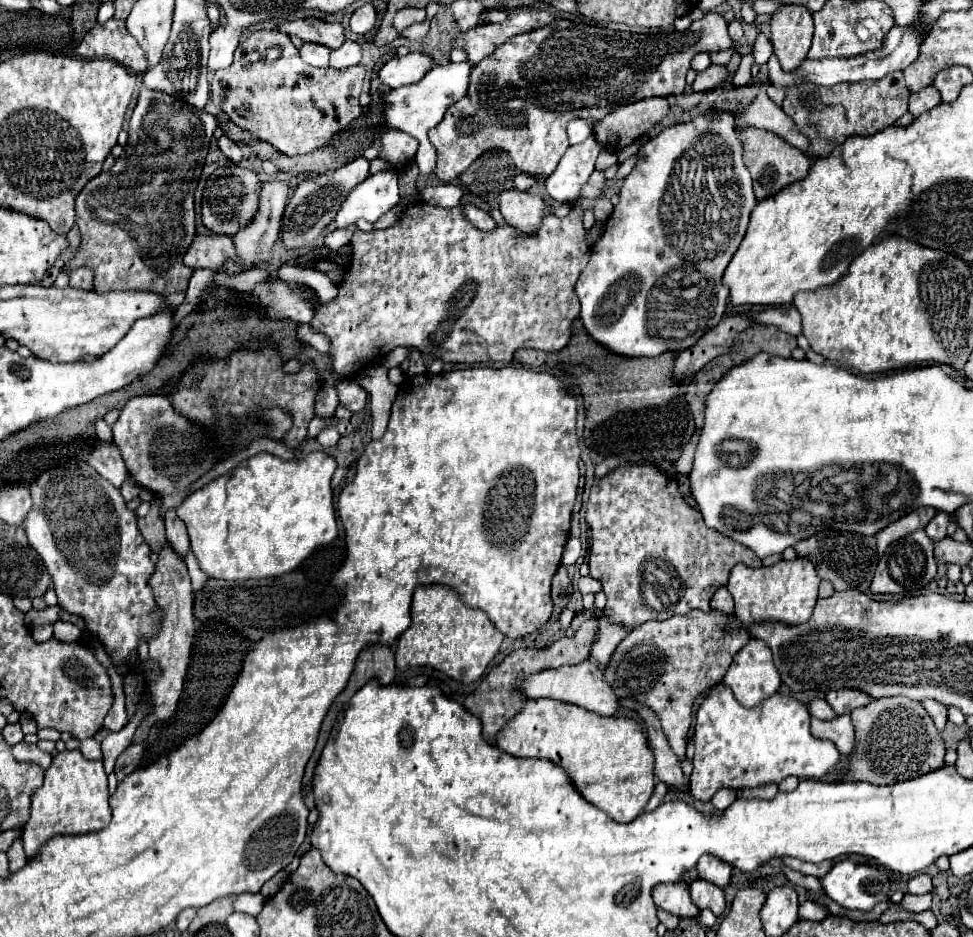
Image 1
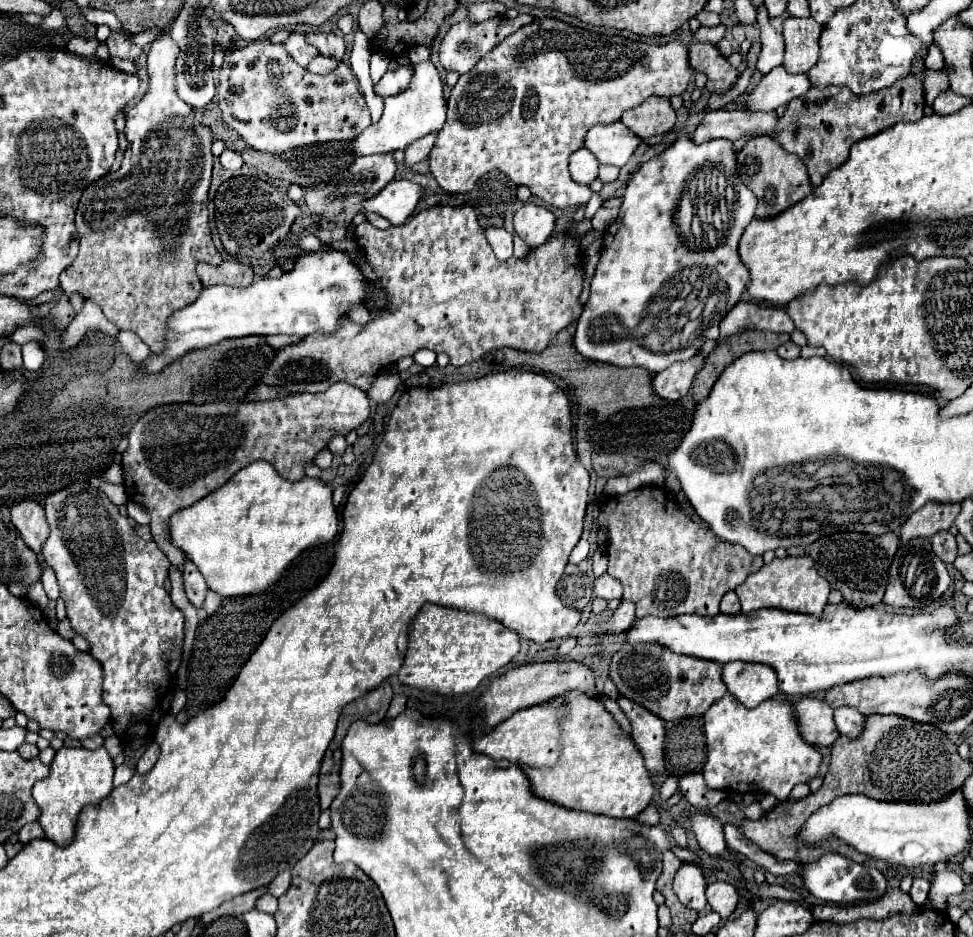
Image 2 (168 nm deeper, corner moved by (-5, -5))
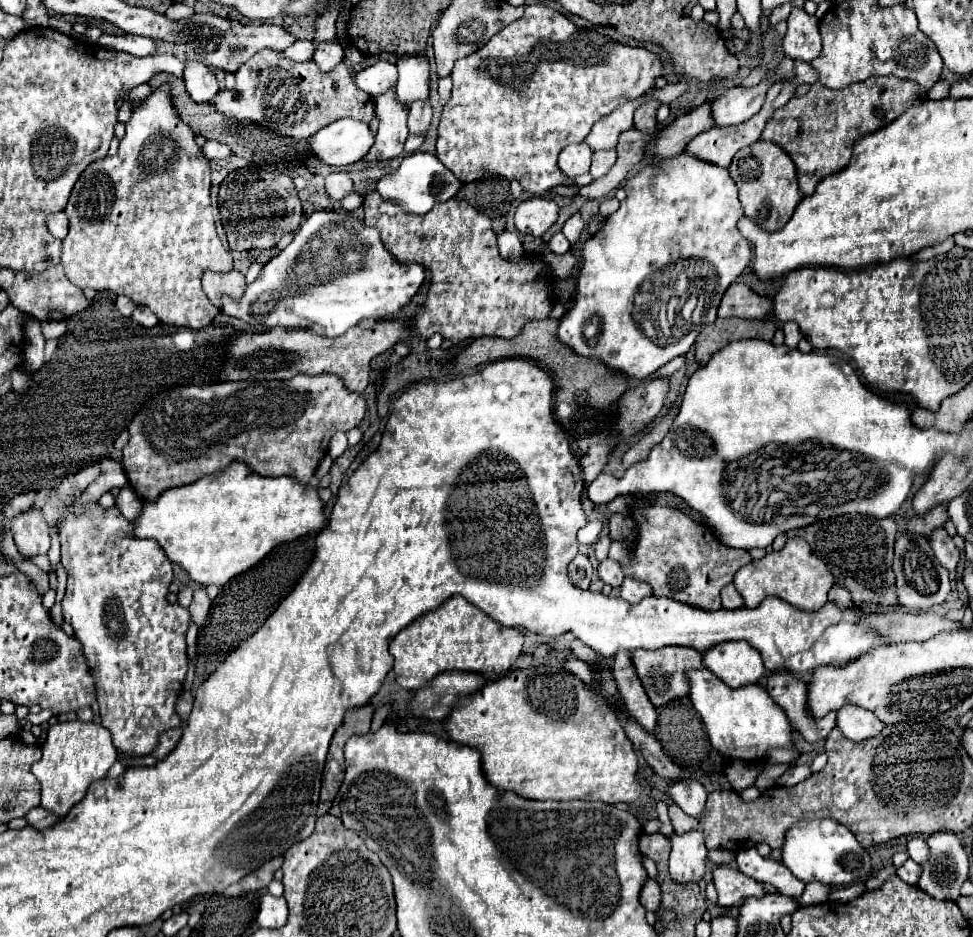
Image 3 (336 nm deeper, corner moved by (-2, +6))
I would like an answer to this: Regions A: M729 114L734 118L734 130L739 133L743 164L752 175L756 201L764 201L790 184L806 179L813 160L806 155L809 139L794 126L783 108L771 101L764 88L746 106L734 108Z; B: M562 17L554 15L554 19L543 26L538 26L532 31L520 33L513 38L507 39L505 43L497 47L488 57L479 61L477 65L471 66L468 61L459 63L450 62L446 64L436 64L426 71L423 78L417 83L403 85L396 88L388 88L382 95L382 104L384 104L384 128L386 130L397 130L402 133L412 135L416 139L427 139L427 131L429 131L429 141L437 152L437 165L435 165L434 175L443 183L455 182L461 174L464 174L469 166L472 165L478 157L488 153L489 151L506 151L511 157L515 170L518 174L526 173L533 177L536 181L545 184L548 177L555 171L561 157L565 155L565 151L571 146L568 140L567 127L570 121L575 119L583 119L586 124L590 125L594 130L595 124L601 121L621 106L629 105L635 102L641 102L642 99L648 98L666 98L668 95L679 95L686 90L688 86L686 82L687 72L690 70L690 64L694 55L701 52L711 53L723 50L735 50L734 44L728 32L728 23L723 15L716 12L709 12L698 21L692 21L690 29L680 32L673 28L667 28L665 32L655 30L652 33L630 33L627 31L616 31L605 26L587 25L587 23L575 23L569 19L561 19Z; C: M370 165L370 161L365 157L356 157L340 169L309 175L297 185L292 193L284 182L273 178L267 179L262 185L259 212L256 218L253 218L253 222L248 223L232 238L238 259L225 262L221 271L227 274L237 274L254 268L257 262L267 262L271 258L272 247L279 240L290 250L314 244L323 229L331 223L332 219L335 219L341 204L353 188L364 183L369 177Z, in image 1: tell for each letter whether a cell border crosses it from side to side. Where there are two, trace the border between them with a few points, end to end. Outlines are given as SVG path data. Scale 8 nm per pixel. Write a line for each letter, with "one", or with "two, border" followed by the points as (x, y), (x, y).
A: two, border (738, 132), (751, 126), (770, 130), (786, 142), (805, 152)
B: two, border (472, 66), (463, 96), (428, 130)
C: two, border (291, 193), (284, 206), (279, 239)

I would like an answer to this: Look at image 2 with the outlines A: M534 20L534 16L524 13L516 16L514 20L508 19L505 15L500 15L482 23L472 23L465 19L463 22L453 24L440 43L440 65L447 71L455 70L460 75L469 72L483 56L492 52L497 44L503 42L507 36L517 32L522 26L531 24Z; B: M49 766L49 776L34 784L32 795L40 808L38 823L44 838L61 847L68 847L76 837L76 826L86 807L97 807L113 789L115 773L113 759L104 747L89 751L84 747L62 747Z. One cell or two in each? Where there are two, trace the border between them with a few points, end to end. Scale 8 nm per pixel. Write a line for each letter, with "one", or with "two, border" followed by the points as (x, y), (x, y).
A: one
B: one

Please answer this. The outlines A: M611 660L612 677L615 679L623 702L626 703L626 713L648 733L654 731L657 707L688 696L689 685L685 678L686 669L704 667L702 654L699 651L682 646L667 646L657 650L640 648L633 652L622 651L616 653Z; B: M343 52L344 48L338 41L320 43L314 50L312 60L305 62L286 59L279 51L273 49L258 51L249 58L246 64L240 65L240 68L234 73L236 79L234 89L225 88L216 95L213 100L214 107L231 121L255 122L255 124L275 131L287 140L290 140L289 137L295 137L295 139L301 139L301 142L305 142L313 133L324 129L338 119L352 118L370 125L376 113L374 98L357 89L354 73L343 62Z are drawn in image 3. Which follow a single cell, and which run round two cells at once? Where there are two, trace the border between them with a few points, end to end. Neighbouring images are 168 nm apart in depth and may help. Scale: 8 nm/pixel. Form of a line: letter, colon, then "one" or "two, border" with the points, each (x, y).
A: two, border (631, 652), (631, 663), (650, 703), (655, 708)
B: two, border (312, 59), (322, 72), (328, 72), (339, 62), (342, 62)

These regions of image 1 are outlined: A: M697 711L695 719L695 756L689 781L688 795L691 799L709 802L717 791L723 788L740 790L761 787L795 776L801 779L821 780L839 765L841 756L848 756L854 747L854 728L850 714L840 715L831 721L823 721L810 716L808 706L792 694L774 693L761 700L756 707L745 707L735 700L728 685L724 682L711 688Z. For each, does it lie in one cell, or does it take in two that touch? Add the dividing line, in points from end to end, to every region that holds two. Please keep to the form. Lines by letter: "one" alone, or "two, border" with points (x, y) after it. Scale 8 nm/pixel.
A: two, border (810, 716), (810, 732), (817, 738), (828, 739), (841, 755)

